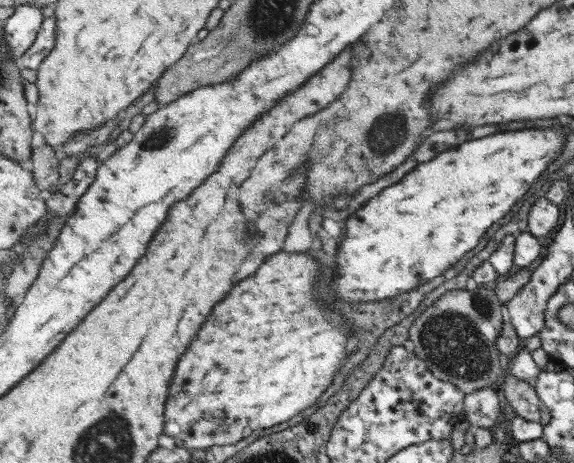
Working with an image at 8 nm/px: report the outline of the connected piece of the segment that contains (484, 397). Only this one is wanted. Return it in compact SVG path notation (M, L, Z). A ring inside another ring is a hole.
M483 388L466 395L466 415L472 425L492 429L499 417L499 390Z

